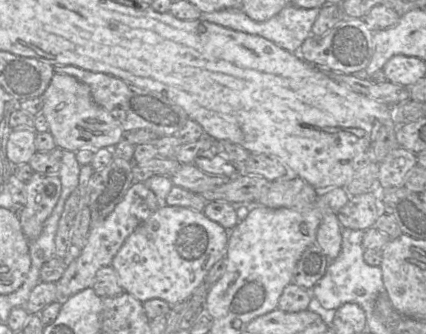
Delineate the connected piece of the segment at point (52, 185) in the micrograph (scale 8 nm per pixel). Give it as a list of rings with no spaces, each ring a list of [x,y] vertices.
[[[34,172],[25,181],[26,203],[18,212],[22,230],[29,240],[39,237],[62,191],[58,173]]]

